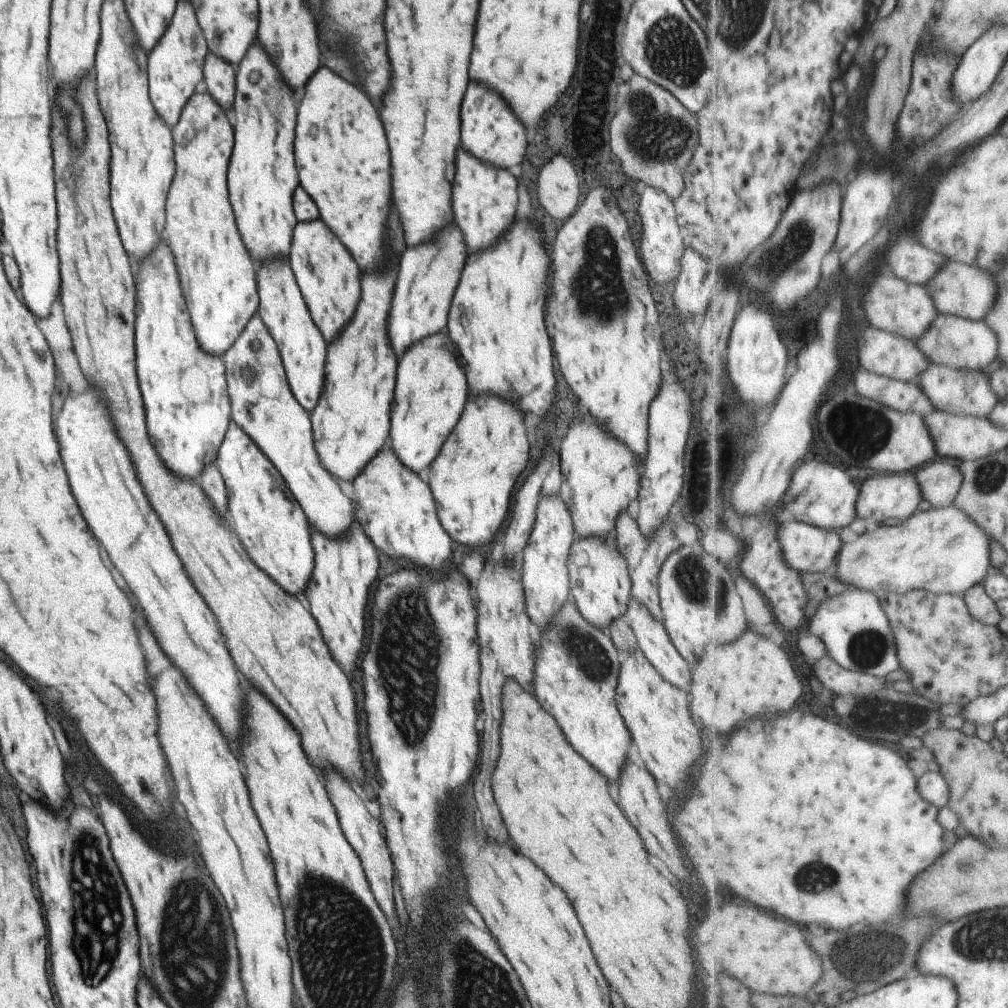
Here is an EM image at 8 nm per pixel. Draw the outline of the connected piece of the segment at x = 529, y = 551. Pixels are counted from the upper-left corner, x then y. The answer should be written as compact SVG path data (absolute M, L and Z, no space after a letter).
M559 494L547 495L538 500L534 513L534 522L521 558L521 586L525 612L530 622L541 629L547 628L551 614L557 614L565 600L570 598L566 562L575 534L570 514Z

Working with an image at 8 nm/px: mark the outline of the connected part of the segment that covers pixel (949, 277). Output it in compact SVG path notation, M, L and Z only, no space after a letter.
M955 261L945 264L935 274L935 278L931 278L927 282L926 287L940 313L976 321L985 319L985 316L991 312L991 306L997 302L997 296L999 296L999 286L989 272L985 272L977 266L959 264Z

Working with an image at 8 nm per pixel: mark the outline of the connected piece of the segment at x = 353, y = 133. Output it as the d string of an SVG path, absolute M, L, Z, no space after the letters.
M321 65L304 84L303 98L297 106L297 122L293 137L293 154L299 186L317 206L321 222L349 252L357 268L365 274L389 270L395 256L387 244L387 212L389 212L389 152L385 134L367 96L355 86L341 80L327 66Z

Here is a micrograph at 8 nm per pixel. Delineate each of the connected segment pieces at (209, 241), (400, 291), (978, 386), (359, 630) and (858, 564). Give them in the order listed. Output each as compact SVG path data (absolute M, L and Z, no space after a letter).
M207 92L193 93L181 108L177 122L170 128L173 138L174 173L165 196L165 226L163 238L169 244L179 276L181 294L189 312L195 340L209 356L223 356L237 340L249 319L258 309L258 294L254 275L255 264L247 254L241 236L235 228L226 184L226 170L233 146L233 131L225 110Z
M455 224L449 226L445 234L439 234L435 242L403 250L387 314L387 340L397 358L401 358L403 352L417 340L443 330L463 260L463 242Z
M931 364L923 374L919 383L921 390L927 394L927 398L933 402L937 410L950 412L954 415L976 416L985 418L998 403L998 396L991 388L989 375L982 371L957 370L947 365Z
M353 520L349 528L349 538L341 538L337 542L325 542L321 534L311 532L315 568L311 570L313 580L309 580L309 590L305 590L309 614L317 622L317 628L333 660L343 666L345 674L353 674L359 652L363 648L367 600L371 584L377 578L377 558L371 542L365 538L365 534L361 534L357 520Z
M953 504L947 508L932 507L928 511L915 513L897 526L879 525L872 532L858 535L854 541L843 542L839 560L830 573L848 587L867 590L878 597L879 594L883 596L883 592L903 594L909 590L929 590L937 595L943 592L964 597L975 584L983 583L993 571L991 538L992 536L989 536L976 520L967 516L967 512L959 510L958 506Z

